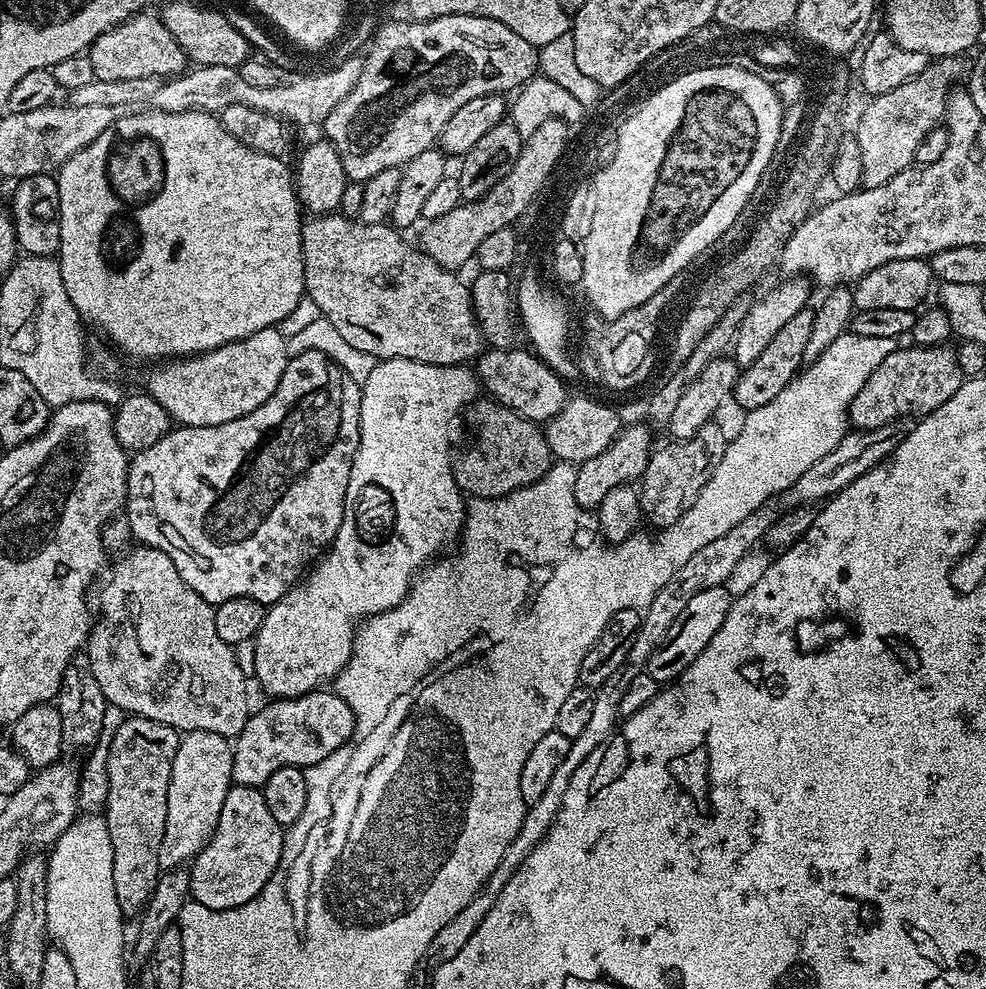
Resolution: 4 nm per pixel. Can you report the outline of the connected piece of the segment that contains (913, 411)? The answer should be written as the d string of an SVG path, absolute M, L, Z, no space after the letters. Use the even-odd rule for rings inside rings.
M947 343L907 347L900 346L895 352L886 354L886 358L882 358L882 366L878 366L878 370L866 378L866 386L858 390L848 408L848 419L853 429L881 428L904 422L907 416L929 416L954 394L954 390L958 390L958 386L964 384L966 377L959 366L955 347L948 348Z

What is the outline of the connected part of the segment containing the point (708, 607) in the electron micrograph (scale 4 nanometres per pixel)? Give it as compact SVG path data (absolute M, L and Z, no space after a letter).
M724 586L698 590L698 594L690 598L690 603L682 609L682 614L674 618L674 626L666 630L666 638L662 638L658 650L650 654L646 669L650 678L654 678L662 686L674 681L682 674L682 670L686 670L686 666L690 666L690 662L694 662L694 658L698 658L698 654L702 654L702 650L706 650L706 642L710 642L710 638L718 634L718 626L726 622L726 614L734 599L733 593L728 593L728 590Z

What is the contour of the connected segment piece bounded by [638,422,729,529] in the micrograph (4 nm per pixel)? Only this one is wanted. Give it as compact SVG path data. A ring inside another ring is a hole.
M713 422L702 426L698 434L689 440L668 442L665 448L657 447L648 460L644 475L638 484L640 493L640 510L657 529L668 528L698 498L702 486L710 482L716 473L718 462L722 462L722 454L726 454L729 437Z

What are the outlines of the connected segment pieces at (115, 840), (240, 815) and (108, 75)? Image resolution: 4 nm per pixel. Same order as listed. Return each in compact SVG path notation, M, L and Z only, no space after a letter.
M129 715L108 740L108 793L102 815L110 830L115 907L119 915L121 912L124 916L139 917L161 874L158 850L166 826L166 794L181 739L181 733L166 726L166 722Z
M232 784L226 794L226 800L222 802L222 814L218 814L218 822L212 831L212 837L204 843L204 849L195 860L191 861L192 877L188 887L191 899L210 910L230 910L250 902L250 898L259 894L262 886L266 886L266 882L274 874L282 858L284 834L285 829L278 822L274 822L274 817L270 815L261 789Z
M137 14L130 20L124 20L92 41L86 49L86 55L93 67L95 79L102 82L126 82L130 78L171 78L185 71L186 57L182 46L165 28L159 15L148 15Z

